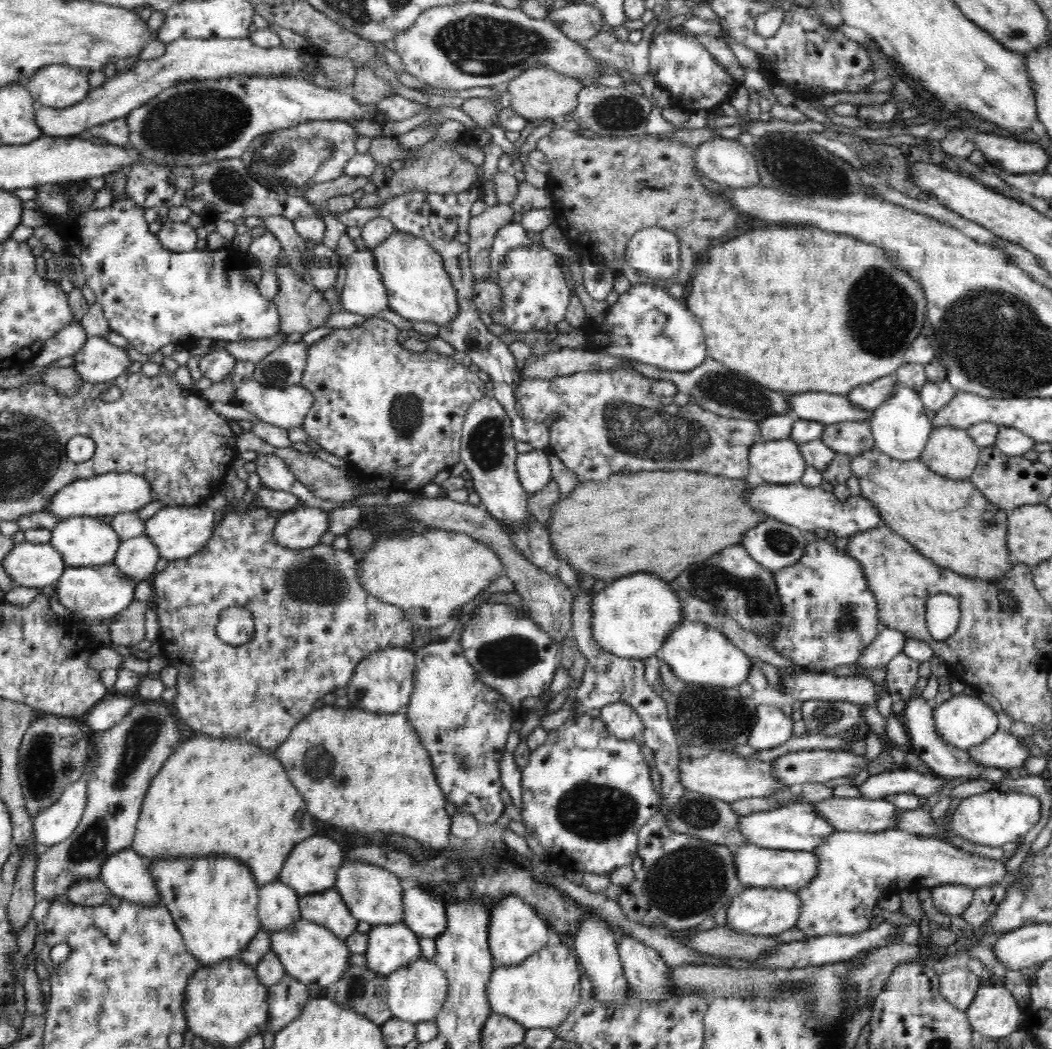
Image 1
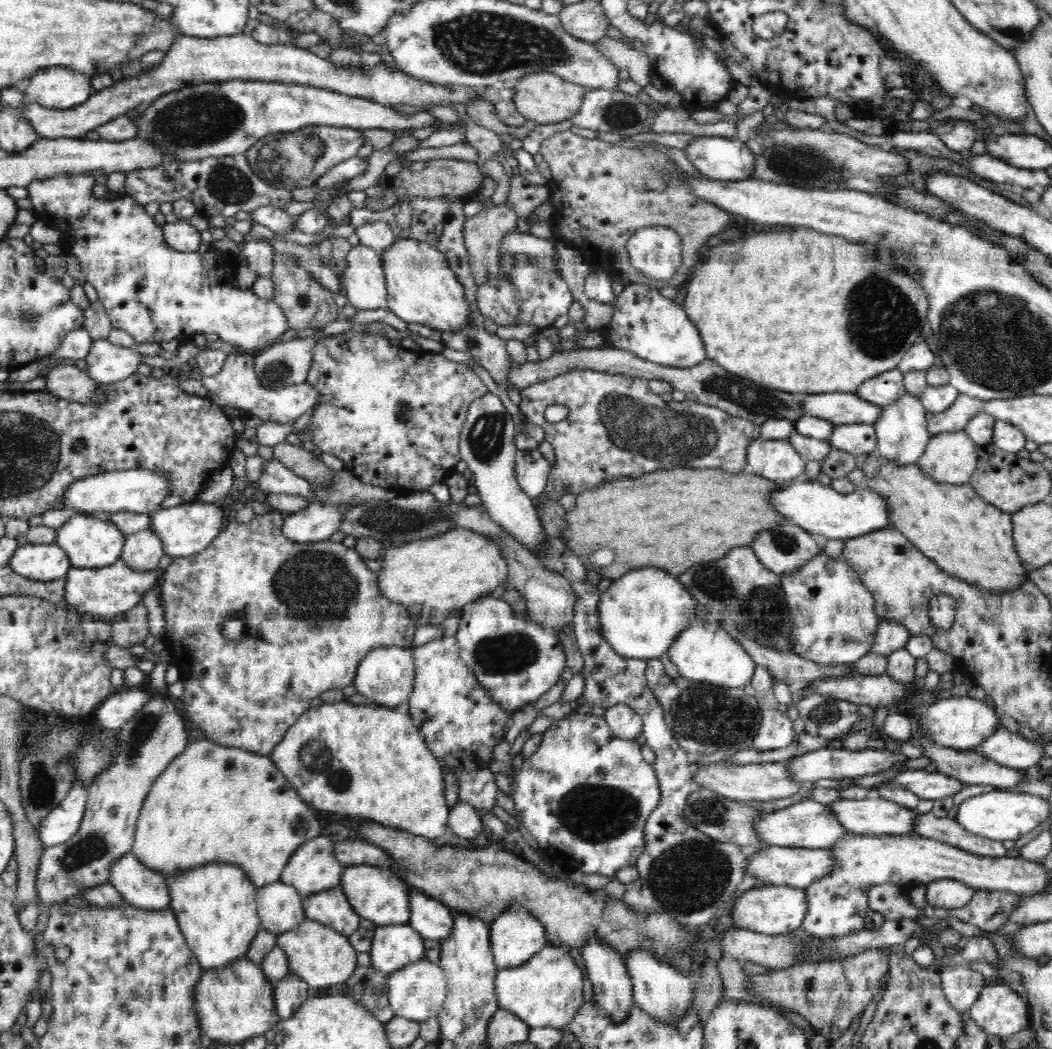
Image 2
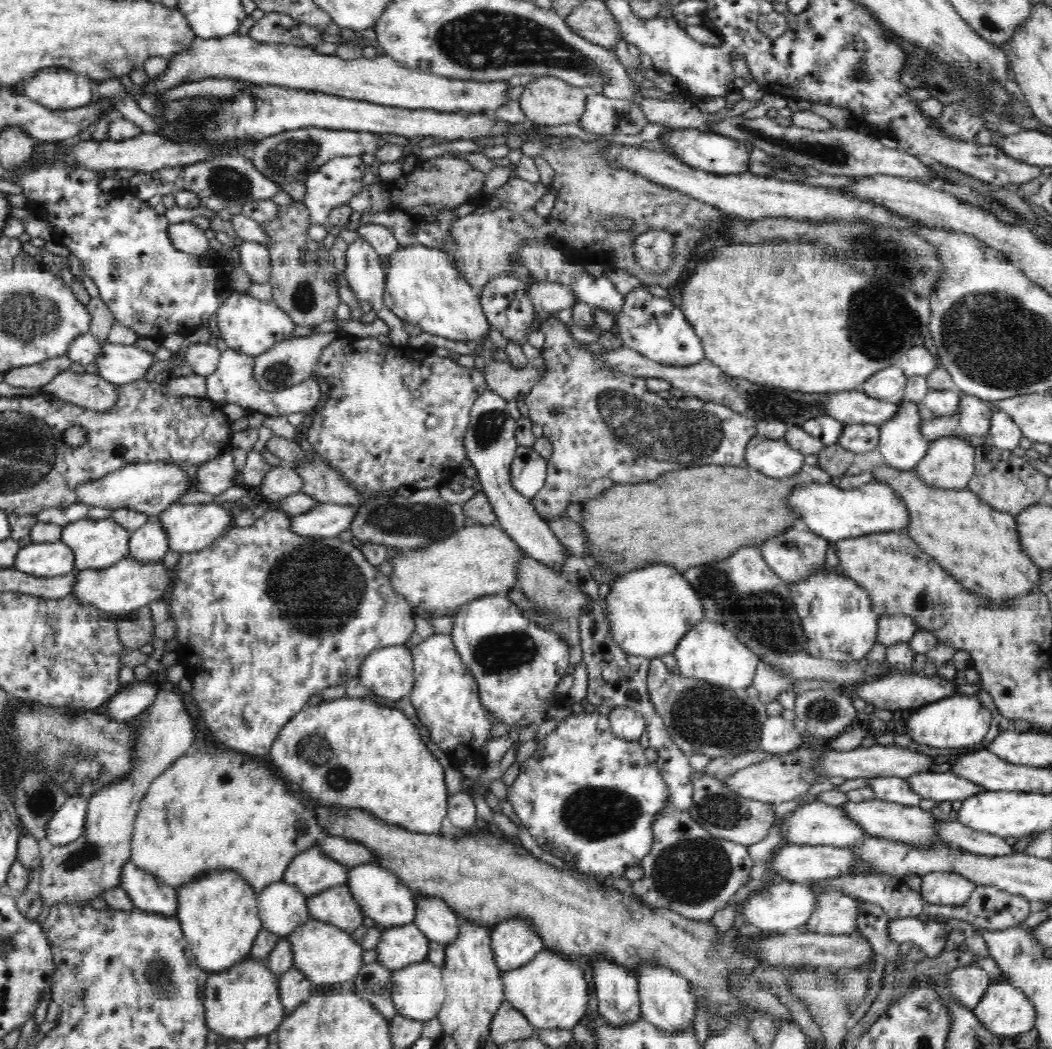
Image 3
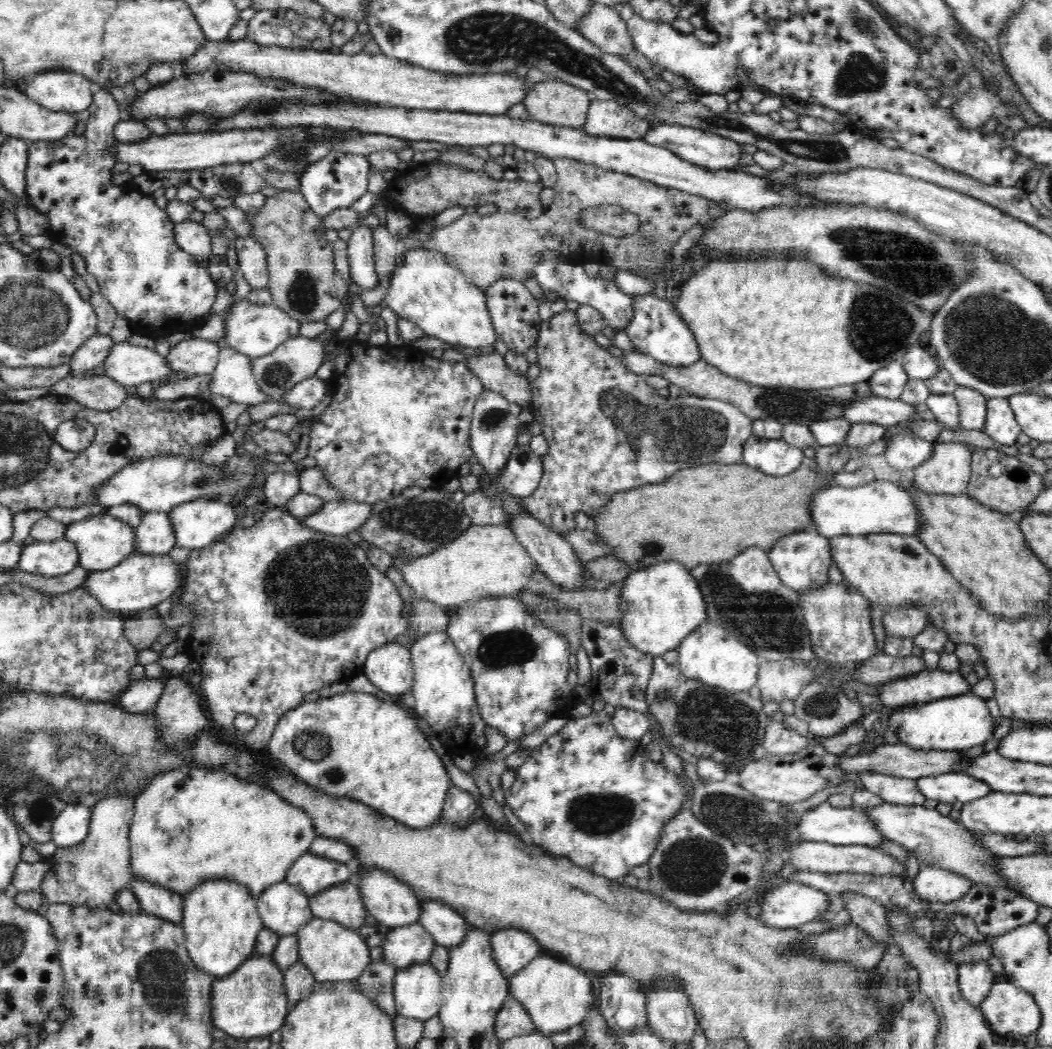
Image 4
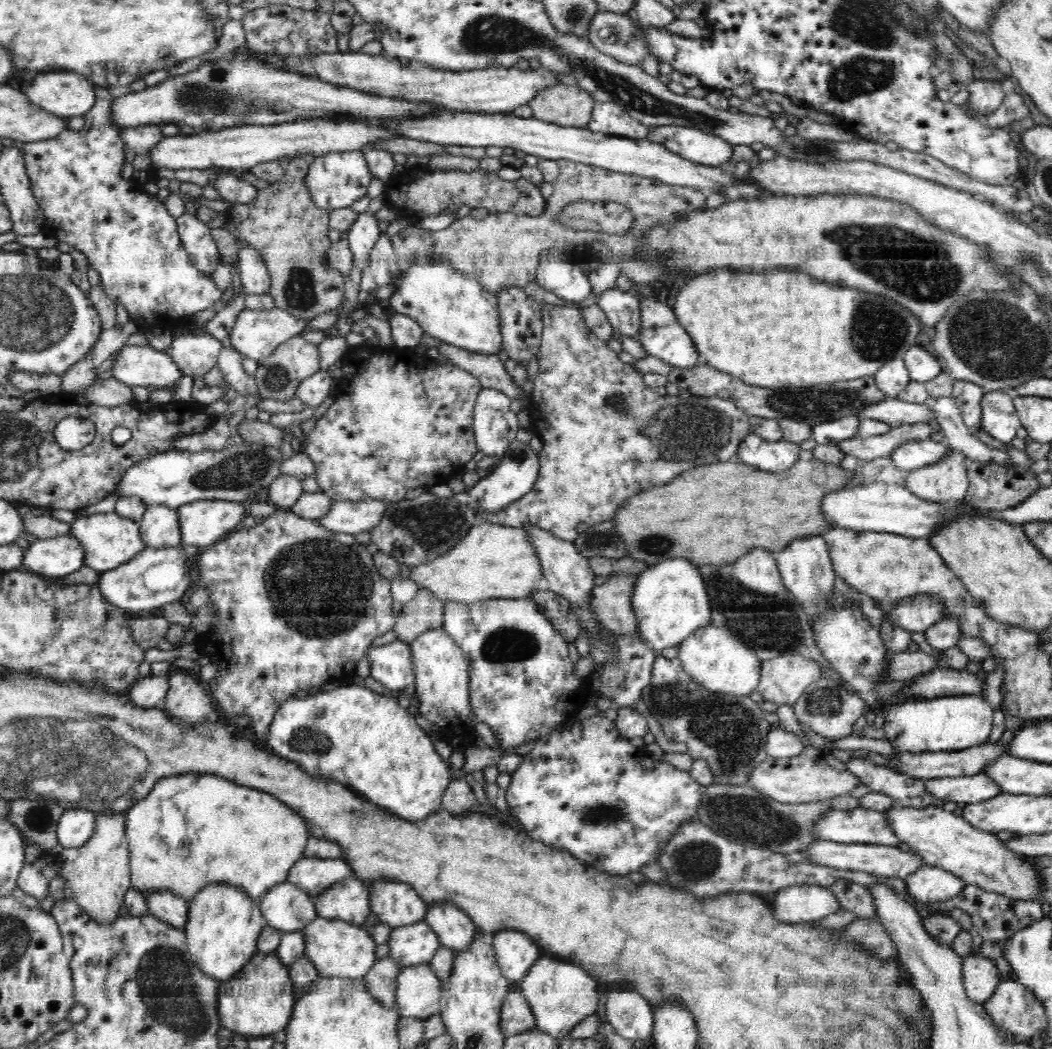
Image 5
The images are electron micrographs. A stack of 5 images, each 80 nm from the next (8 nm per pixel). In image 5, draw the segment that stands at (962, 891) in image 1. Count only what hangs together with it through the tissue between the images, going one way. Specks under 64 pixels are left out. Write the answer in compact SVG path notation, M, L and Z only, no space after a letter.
M925 864L905 880L911 896L922 905L933 908L940 901L958 896L967 886L958 876L949 871Z

